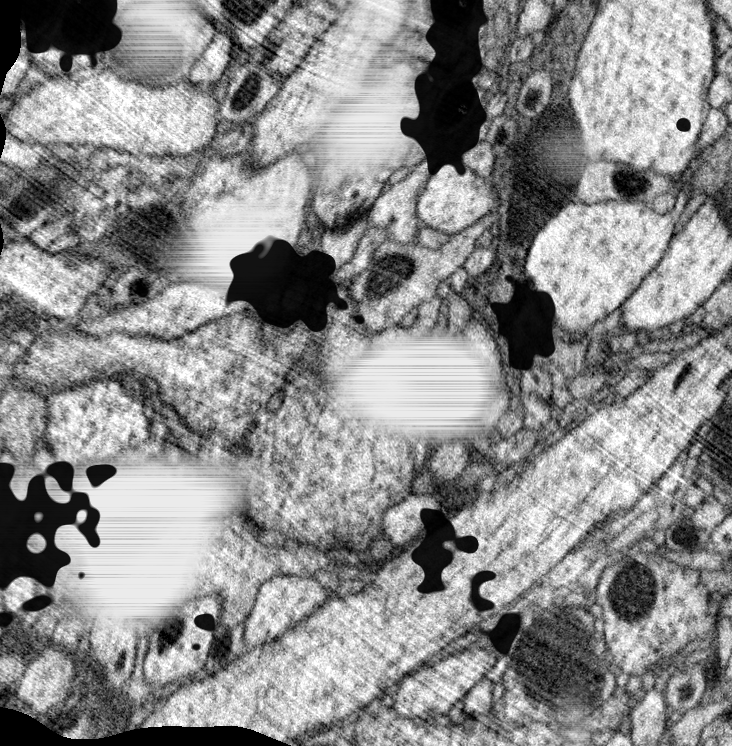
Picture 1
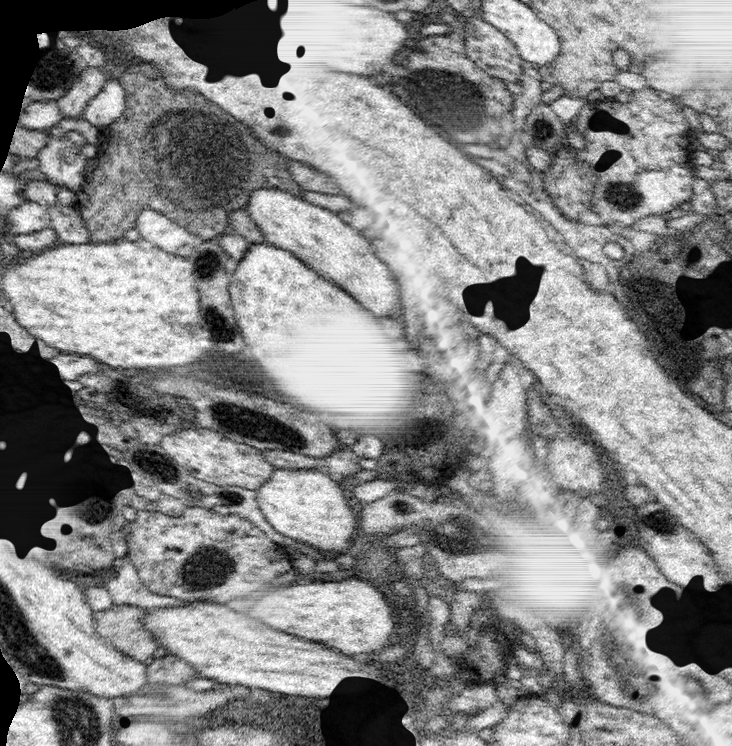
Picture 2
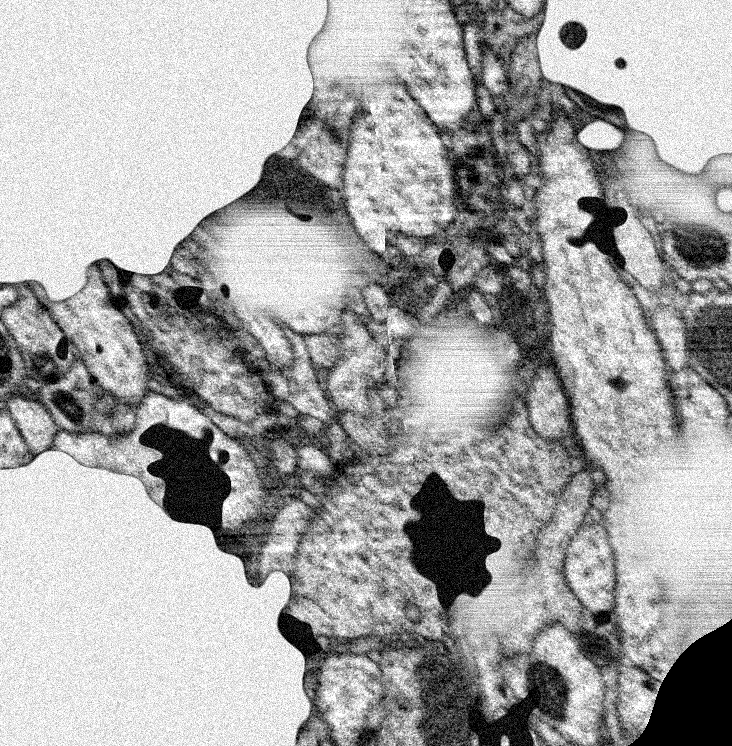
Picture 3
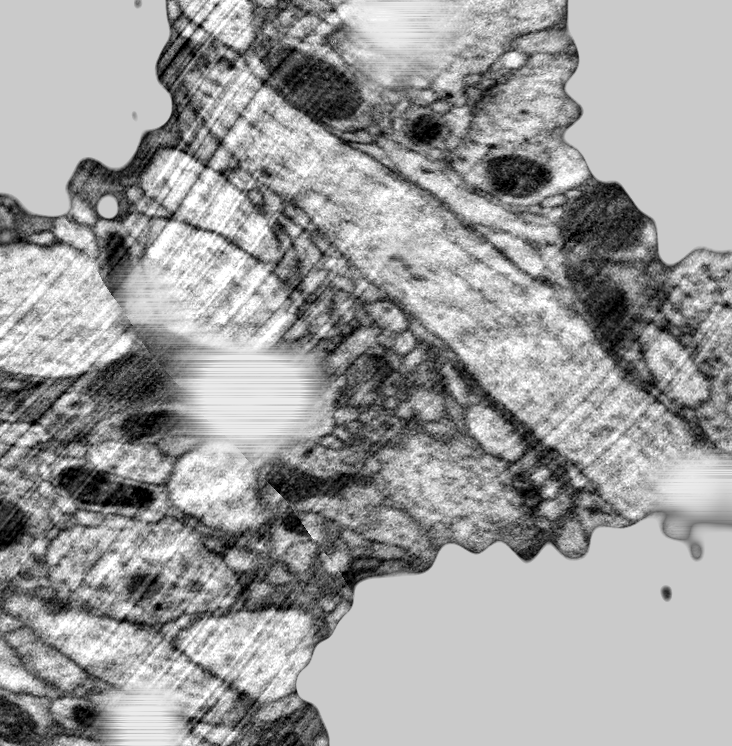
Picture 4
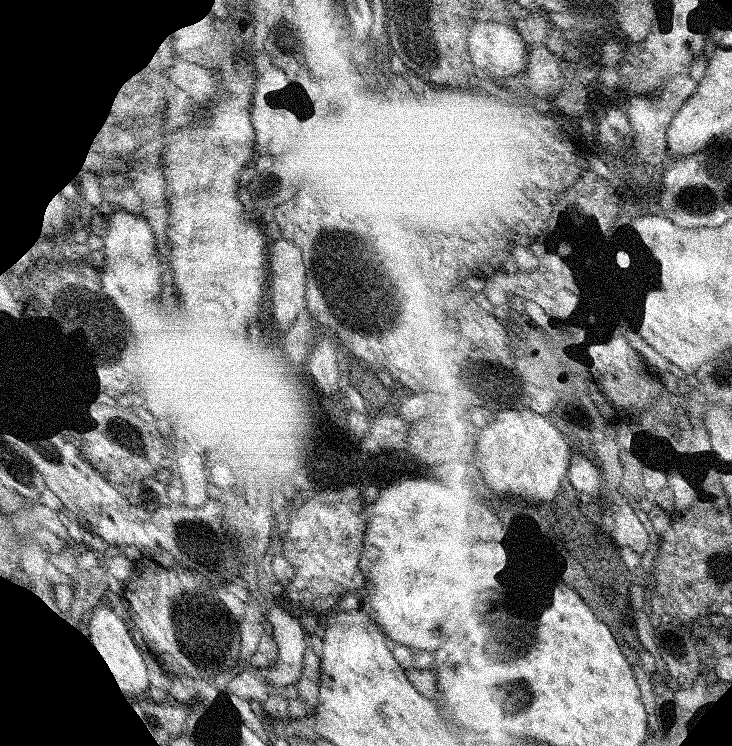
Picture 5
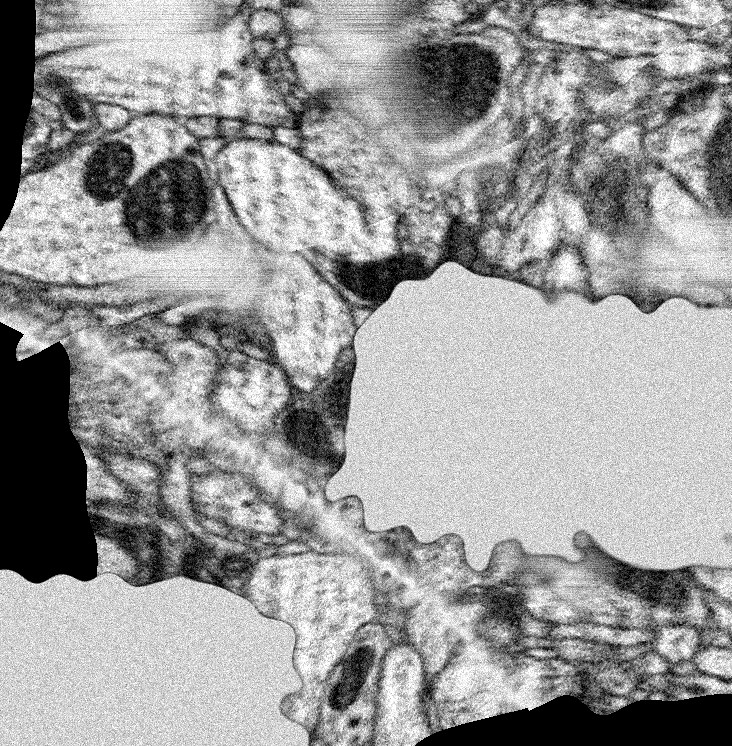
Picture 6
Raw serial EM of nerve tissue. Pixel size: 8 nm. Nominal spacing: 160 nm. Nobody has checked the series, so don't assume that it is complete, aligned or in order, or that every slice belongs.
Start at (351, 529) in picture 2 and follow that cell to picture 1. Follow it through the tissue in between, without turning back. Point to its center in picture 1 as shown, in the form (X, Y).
(455, 198)

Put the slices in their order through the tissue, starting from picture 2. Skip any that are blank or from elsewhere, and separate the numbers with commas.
2, 4, 1, 3, 5, 6

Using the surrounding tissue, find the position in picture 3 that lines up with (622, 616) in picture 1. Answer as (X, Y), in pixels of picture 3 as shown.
(725, 272)

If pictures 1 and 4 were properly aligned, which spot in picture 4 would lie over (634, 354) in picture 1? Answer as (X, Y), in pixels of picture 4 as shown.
(277, 217)

